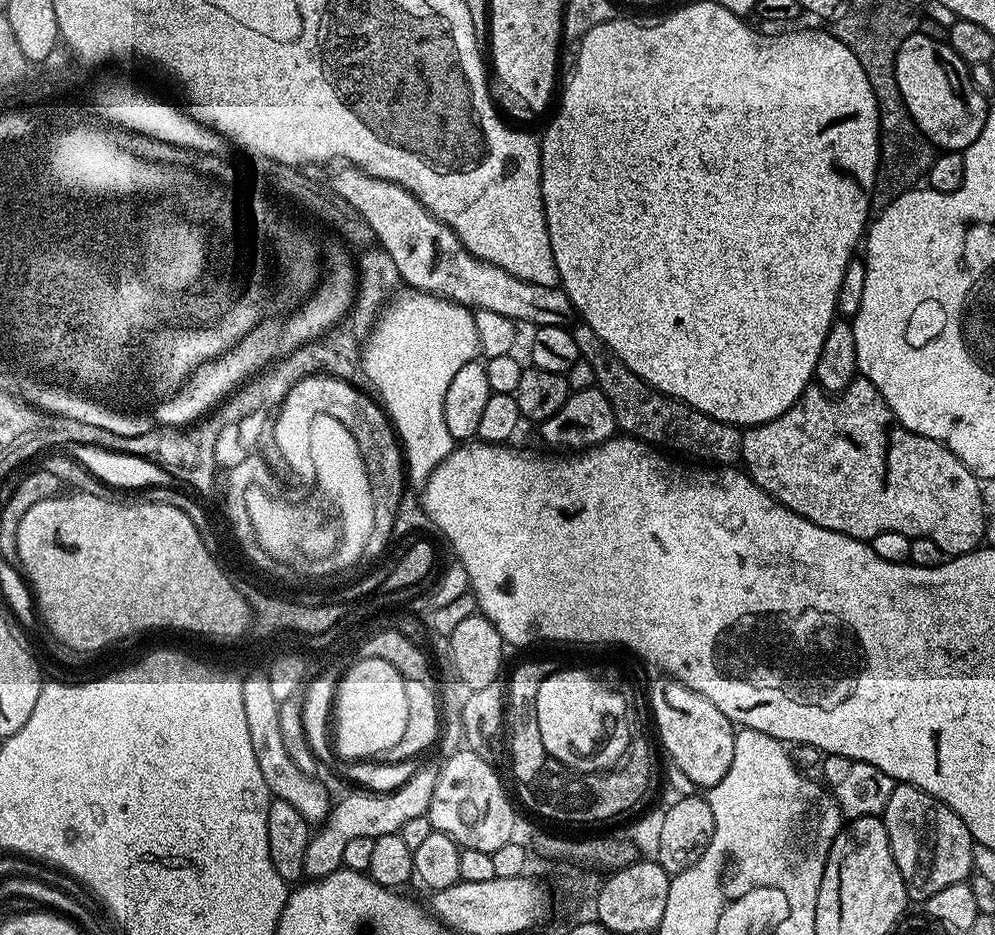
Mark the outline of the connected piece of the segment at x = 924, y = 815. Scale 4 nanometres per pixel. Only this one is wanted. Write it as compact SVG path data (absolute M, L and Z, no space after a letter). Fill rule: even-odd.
M897 783L894 794L890 794L890 802L886 802L882 819L909 901L927 902L938 890L965 883L973 875L974 841L970 830L966 830L966 822L962 822L950 806L938 802L921 788Z

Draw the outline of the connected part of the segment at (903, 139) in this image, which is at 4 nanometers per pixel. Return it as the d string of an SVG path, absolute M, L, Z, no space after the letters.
M884 96L884 108L879 110L879 126L880 164L872 195L875 203L883 206L892 203L894 198L919 187L935 160L936 148L932 141L925 138L924 133L914 122L911 114L906 110L902 97Z

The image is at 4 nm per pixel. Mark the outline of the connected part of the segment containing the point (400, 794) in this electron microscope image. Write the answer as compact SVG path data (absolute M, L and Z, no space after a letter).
M420 766L403 786L392 792L356 790L358 792L352 792L341 800L337 799L326 823L311 833L306 846L305 877L308 880L320 880L341 867L344 863L342 850L346 842L350 842L353 838L400 833L402 826L406 826L410 818L427 816L432 791L436 785L436 774L435 767Z

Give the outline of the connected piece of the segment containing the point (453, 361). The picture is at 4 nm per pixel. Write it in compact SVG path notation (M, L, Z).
M415 290L397 291L390 304L385 303L377 315L376 324L363 341L364 364L362 376L376 387L378 397L384 411L387 412L399 444L403 451L406 465L406 476L416 486L423 485L430 474L445 458L452 453L454 441L450 430L446 430L446 386L450 386L450 378L462 370L472 360L481 355L478 327L475 325L474 312L471 307L452 303L441 296Z

